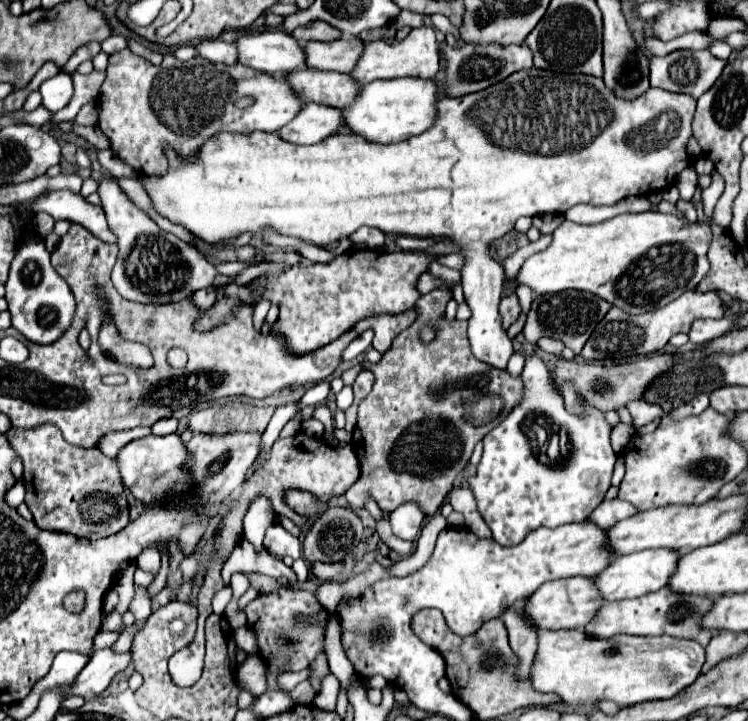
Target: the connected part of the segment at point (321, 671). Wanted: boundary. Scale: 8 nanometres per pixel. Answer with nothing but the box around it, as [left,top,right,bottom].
[308,648,330,694]

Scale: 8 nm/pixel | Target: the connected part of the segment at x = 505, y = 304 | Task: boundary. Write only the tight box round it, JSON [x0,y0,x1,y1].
[500,294,520,330]

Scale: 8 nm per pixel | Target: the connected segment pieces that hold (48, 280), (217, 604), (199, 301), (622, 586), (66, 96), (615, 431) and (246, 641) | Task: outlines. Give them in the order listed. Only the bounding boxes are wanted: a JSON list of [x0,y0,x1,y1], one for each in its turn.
[[6,234,76,344],[212,586,232,614],[192,287,216,309],[594,550,678,602],[40,70,74,112],[612,422,634,452],[234,628,258,654]]

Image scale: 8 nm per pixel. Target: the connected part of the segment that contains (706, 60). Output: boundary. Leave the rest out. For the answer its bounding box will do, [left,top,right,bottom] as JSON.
[650,50,722,98]

